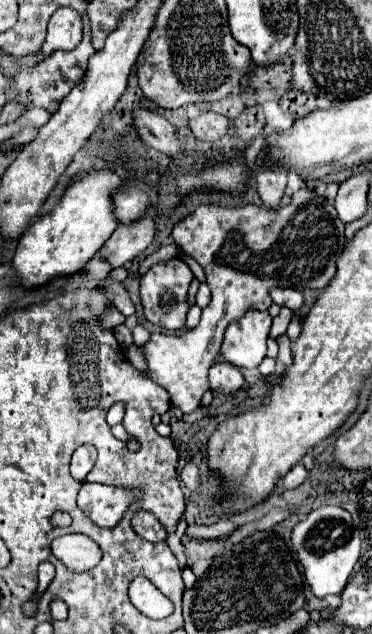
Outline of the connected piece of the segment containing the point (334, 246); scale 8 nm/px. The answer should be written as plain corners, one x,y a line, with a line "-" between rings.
298,189
288,205
268,209
264,205
242,205
242,207
222,207
214,203
200,203
194,213
186,215
172,229
174,243
188,255
192,255
206,273
206,283
212,291
212,301
202,309
202,319
194,329
186,329
182,335
164,335
152,333
150,341
144,345
144,355
148,361
148,377
162,385
170,393
170,403
174,403
182,413
192,413
208,387
208,367
220,359
220,347
224,329
228,323
244,317
248,309
268,311
272,305
270,289
272,287
292,287
298,291
322,289
330,283
336,273
336,259
340,257
346,237
344,223
336,217
332,201
318,197
312,189

